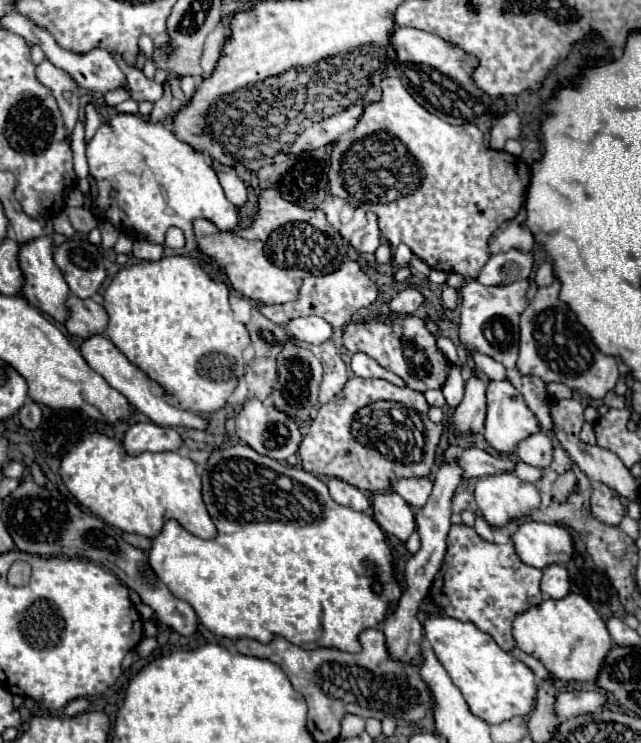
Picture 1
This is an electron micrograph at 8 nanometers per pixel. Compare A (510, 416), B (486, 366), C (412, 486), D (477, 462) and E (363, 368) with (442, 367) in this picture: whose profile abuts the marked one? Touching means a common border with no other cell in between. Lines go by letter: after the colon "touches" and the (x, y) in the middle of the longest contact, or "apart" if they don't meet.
A: apart
B: apart
C: apart
D: apart
E: touches (382, 365)

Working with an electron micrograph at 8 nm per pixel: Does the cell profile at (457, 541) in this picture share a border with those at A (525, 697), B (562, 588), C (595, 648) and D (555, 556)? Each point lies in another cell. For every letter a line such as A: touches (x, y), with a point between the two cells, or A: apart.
A: touches (479, 629)
B: touches (539, 583)
C: touches (519, 613)
D: touches (521, 559)

